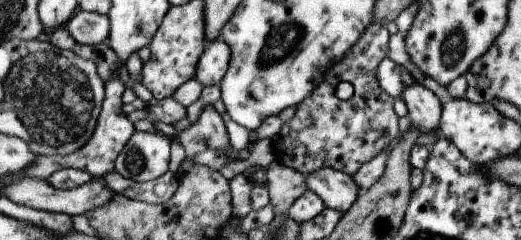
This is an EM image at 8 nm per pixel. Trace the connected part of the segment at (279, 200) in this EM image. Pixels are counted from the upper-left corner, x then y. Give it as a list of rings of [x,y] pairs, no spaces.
[[[275,161],[265,169],[265,184],[274,215],[287,216],[288,207],[307,190],[304,174]]]

